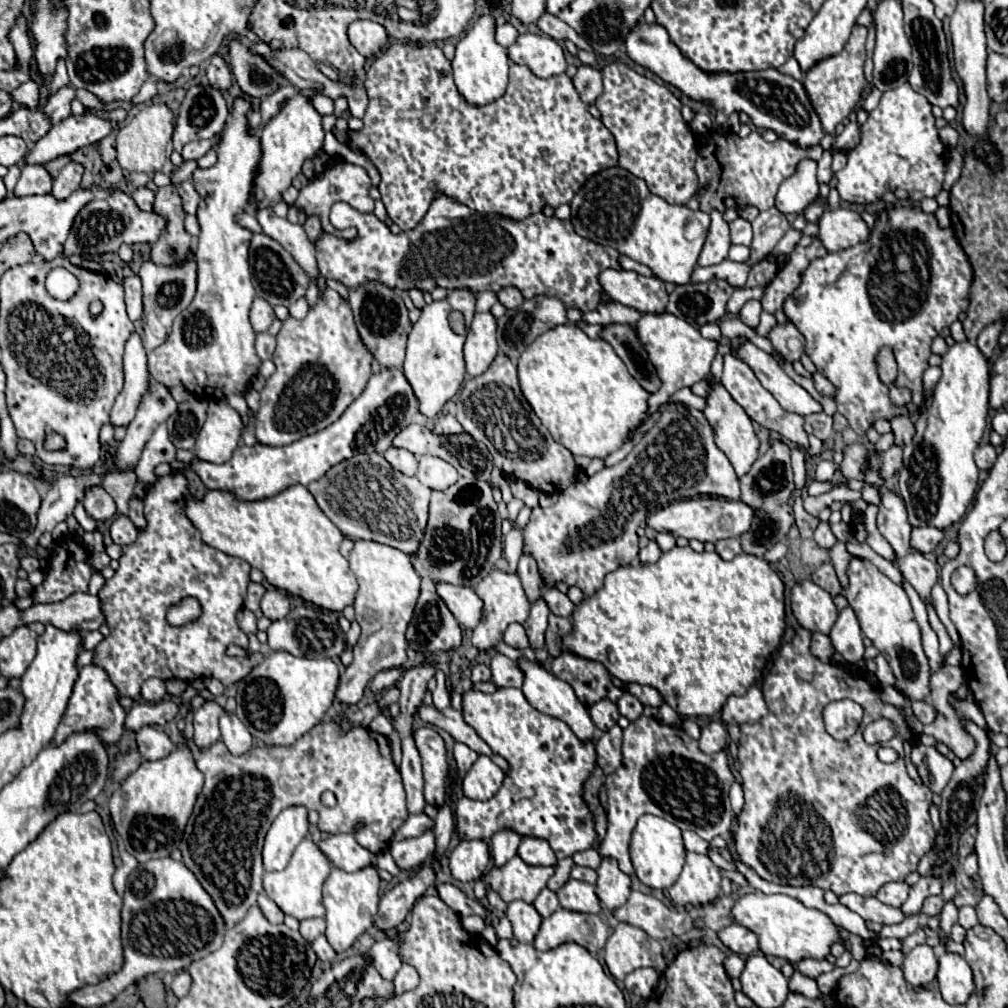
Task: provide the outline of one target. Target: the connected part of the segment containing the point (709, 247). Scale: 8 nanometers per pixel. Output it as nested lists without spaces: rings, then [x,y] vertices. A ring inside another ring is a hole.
[[[710,211],[710,217],[712,217],[712,223],[708,229],[708,237],[698,257],[700,267],[722,263],[728,257],[728,249],[730,249],[730,229],[728,229],[728,223],[722,219],[722,213]]]

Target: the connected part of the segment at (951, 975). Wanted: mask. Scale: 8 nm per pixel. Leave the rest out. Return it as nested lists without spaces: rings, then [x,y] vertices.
[[[948,951],[938,957],[938,963],[940,967],[938,967],[936,979],[938,979],[944,1001],[950,1005],[966,1003],[970,993],[974,991],[974,979],[972,979],[970,965],[964,961],[962,955],[948,953]]]

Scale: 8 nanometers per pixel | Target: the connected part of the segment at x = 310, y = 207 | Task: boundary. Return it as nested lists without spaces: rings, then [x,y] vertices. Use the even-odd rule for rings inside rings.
[[[340,161],[340,163],[334,163],[332,167],[326,167],[326,171],[320,177],[316,177],[310,185],[300,189],[300,197],[296,199],[294,205],[304,207],[306,215],[320,215],[322,229],[326,233],[336,235],[336,229],[328,221],[328,213],[330,213],[332,203],[344,201],[344,203],[352,205],[356,211],[360,211],[360,213],[372,213],[374,211],[374,199],[370,197],[368,189],[370,189],[370,177],[368,177],[366,169],[358,167],[358,165],[352,165],[352,163],[346,163],[346,161]]]

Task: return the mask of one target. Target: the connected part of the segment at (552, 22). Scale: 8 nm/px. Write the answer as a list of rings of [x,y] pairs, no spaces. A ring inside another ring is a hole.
[[[546,13],[538,23],[536,23],[546,35],[550,35],[552,39],[556,39],[556,41],[564,41],[564,39],[568,39],[568,41],[572,41],[578,49],[586,49],[586,51],[592,51],[592,47],[570,27],[570,25],[566,25],[564,21],[560,21],[558,17],[554,17],[554,15],[550,15],[550,13]]]

